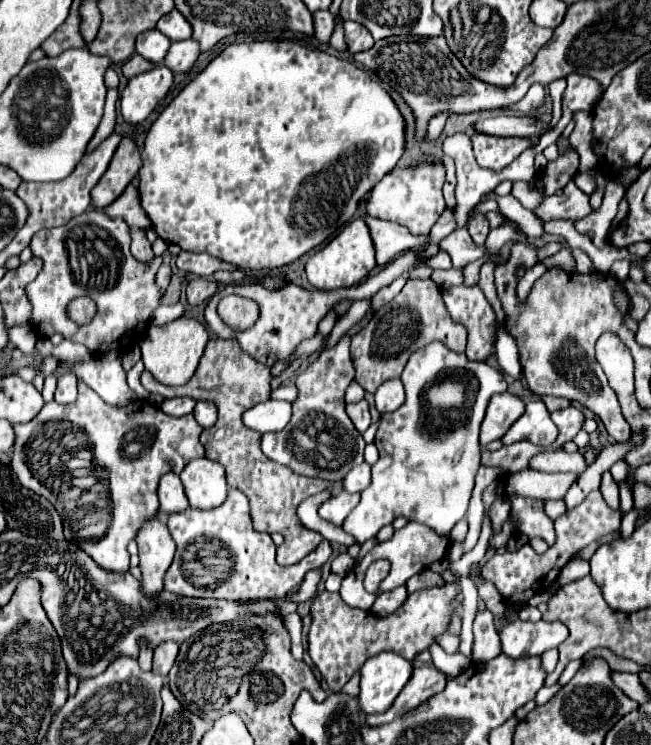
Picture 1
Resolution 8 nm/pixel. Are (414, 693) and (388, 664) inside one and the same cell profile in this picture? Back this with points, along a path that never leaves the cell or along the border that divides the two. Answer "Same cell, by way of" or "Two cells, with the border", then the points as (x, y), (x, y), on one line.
Two cells, with the border (367, 716), (385, 713), (392, 707), (400, 691), (403, 691), (403, 688), (407, 686), (408, 681), (411, 679), (414, 666)

